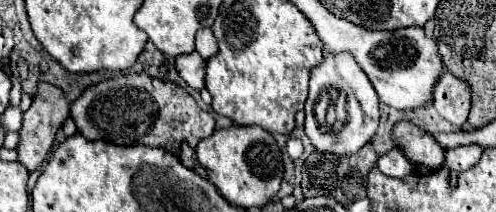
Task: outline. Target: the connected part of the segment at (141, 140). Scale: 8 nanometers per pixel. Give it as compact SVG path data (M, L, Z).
M126 73L84 89L72 103L70 115L76 121L78 131L92 141L164 147L174 155L180 155L182 141L196 147L198 141L210 137L216 127L214 117L200 109L182 87L172 81L158 81L148 73Z

